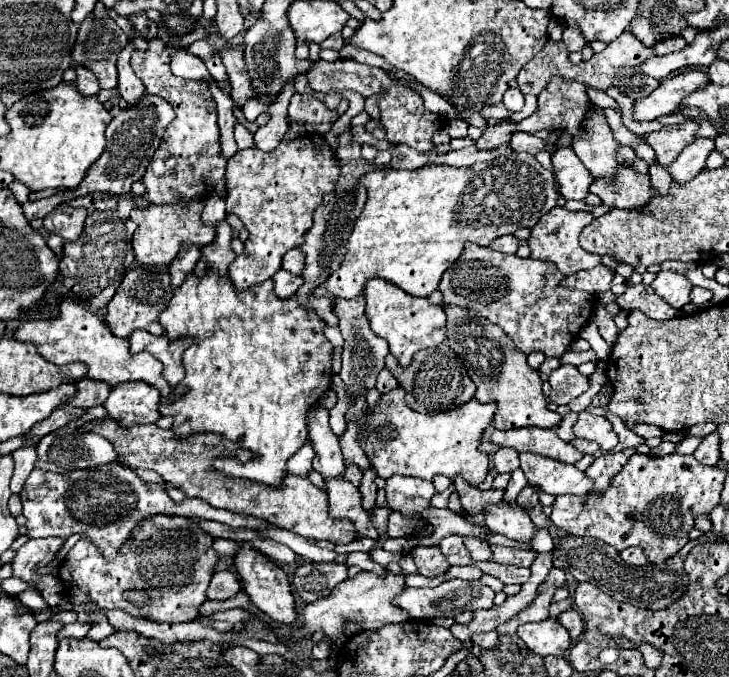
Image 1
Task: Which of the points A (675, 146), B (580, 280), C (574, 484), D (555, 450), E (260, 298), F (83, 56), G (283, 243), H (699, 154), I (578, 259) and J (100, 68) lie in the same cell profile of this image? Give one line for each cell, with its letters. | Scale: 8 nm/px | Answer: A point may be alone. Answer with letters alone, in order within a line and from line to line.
A
B
C
D
E
F J
G
H
I

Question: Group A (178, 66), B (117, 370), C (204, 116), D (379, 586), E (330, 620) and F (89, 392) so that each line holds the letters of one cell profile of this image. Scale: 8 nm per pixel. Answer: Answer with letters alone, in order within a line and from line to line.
A
B
C
D E
F

